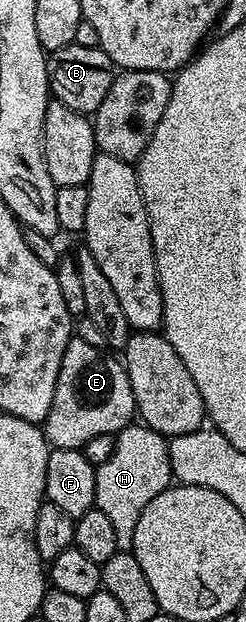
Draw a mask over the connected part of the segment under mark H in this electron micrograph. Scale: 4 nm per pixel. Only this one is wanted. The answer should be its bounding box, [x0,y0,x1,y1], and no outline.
[95,423,173,552]

